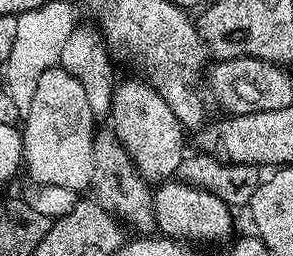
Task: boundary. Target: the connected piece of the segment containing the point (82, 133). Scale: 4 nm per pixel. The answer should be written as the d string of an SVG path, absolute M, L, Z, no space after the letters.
M62 67L49 68L40 74L36 95L21 125L22 164L24 172L35 184L51 184L61 188L84 190L92 178L92 142L96 117L91 112L87 95L77 78Z

